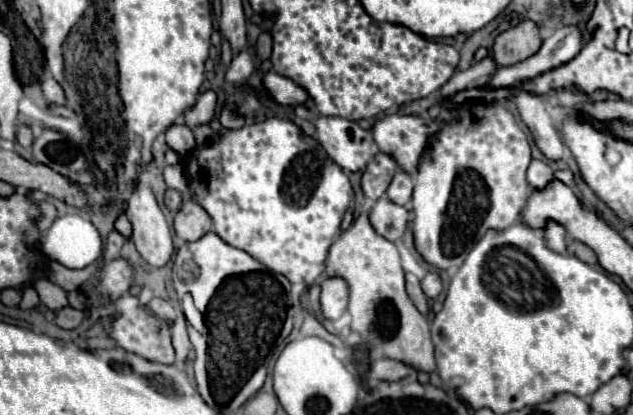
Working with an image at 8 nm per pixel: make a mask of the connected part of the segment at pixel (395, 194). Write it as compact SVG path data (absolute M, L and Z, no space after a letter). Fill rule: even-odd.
M398 169L390 187L388 187L388 199L398 203L398 205L408 205L410 199L412 199L412 189L414 189L414 181L412 181L412 175Z

